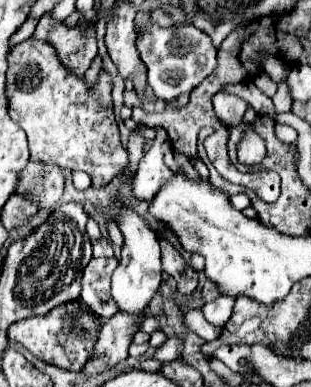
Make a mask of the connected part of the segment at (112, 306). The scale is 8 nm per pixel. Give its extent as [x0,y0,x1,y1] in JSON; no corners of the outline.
[82,259,118,319]

